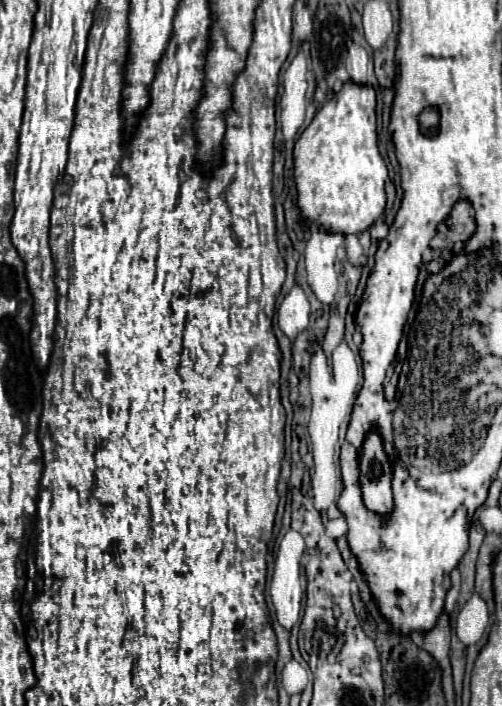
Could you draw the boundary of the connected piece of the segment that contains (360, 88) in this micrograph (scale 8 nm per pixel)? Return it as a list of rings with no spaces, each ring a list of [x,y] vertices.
[[[346,82],[344,88],[316,112],[314,120],[300,134],[294,146],[294,180],[298,188],[300,214],[304,220],[316,220],[318,226],[342,234],[356,234],[370,228],[370,224],[384,212],[384,182],[388,178],[388,170],[376,142],[376,92],[368,84]]]

